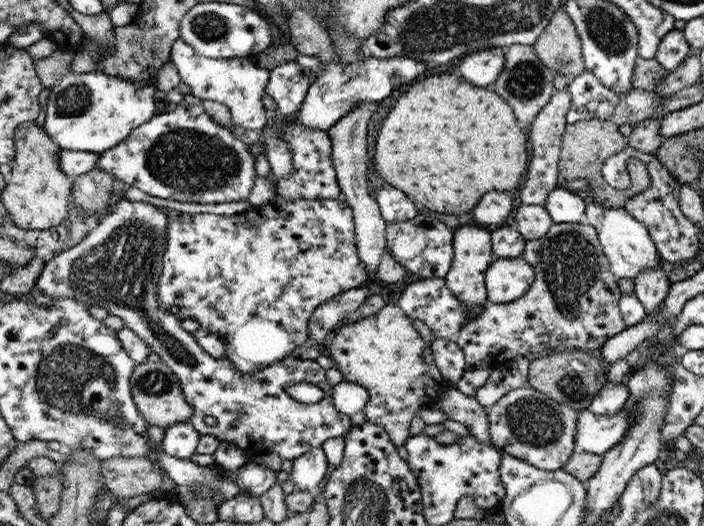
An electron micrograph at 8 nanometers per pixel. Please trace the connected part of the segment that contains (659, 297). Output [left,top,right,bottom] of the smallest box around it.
[635,268,670,316]

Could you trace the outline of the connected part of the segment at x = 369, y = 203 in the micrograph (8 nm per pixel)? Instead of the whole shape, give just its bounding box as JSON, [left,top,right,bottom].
[327,100,386,276]

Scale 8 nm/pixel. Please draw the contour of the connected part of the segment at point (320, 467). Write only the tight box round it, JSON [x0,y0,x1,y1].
[289,446,330,492]

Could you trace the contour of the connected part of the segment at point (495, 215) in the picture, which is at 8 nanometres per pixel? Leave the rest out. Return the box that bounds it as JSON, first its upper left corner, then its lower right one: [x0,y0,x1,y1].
[474,192,514,225]

